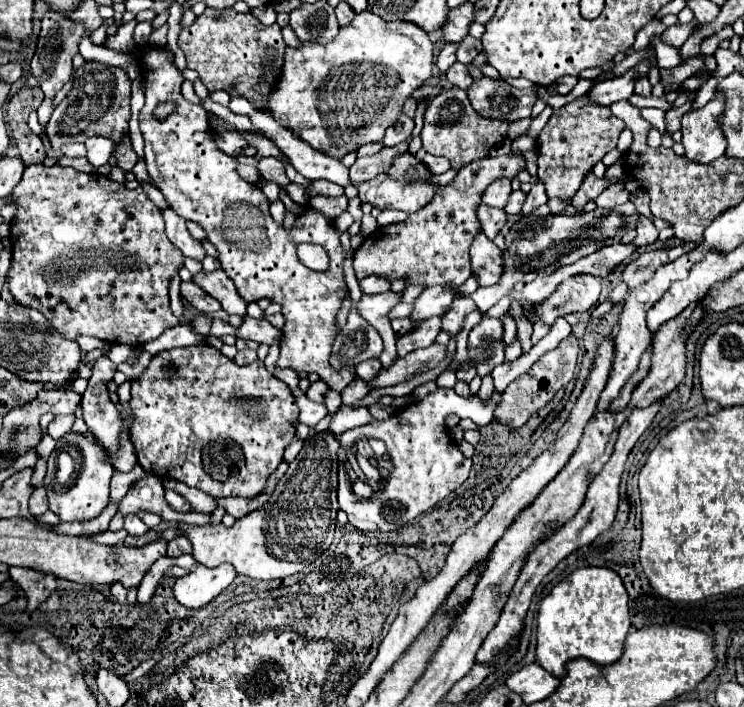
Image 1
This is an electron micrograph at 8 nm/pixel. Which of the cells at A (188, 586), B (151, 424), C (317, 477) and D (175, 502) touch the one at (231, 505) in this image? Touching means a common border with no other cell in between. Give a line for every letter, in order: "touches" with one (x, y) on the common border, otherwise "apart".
A: apart
B: touches (256, 494)
C: touches (269, 497)
D: apart

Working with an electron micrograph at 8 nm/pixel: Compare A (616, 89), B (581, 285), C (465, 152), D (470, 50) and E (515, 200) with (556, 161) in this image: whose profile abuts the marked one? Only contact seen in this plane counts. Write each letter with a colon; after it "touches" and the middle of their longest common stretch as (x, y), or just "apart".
A: touches (594, 103)
B: apart
C: apart
D: apart
E: apart

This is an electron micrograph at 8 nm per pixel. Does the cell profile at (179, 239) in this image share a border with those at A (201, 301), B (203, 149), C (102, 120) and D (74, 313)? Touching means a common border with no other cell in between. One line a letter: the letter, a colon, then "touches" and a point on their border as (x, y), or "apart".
A: apart
B: touches (176, 212)
C: apart
D: touches (167, 235)

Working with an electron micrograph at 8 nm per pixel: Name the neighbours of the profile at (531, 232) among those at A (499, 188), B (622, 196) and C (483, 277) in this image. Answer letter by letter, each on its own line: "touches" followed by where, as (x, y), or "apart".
A: apart
B: touches (613, 207)
C: touches (500, 270)

